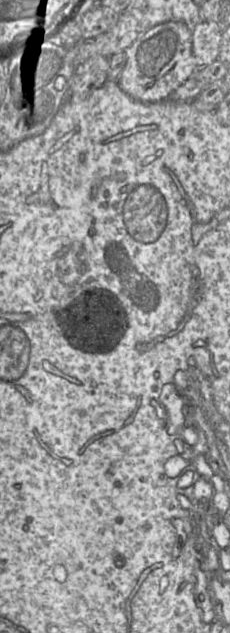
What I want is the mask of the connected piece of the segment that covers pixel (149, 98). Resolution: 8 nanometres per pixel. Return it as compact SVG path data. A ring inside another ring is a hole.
M169 21L145 30L124 52L125 67L118 78L120 88L129 96L147 103L170 99L173 92L198 70L192 51L192 32L180 21Z

